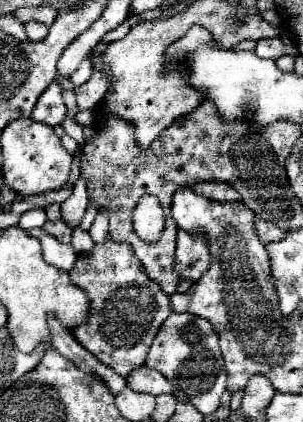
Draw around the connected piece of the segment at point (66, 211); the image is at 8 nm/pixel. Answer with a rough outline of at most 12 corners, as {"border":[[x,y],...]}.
{"border":[[81,176],[61,204],[63,220],[75,228],[87,210],[86,180]]}

